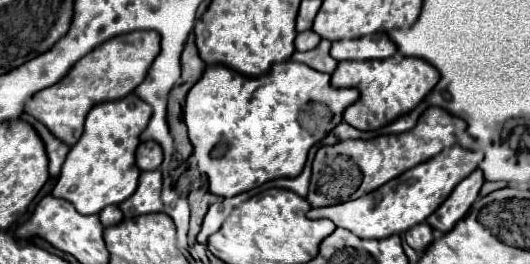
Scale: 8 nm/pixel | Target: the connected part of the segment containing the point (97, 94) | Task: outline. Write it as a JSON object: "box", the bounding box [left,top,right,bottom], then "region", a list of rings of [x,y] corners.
{"box":[26,31,160,145],"region":[[[130,31],[108,39],[94,51],[84,55],[58,83],[38,91],[28,103],[26,113],[44,123],[58,139],[74,145],[84,131],[88,111],[102,101],[126,97],[146,77],[152,61],[160,53],[160,35],[156,31]]]}

